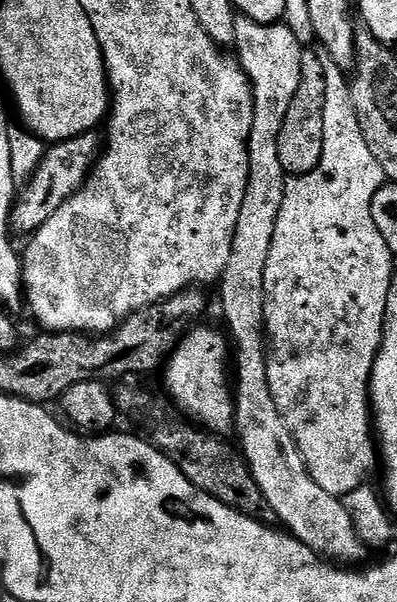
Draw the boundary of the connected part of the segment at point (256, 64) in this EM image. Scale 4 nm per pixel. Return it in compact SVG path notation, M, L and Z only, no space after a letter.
M239 18L236 22L236 40L234 43L237 51L237 59L239 65L245 70L245 74L251 80L251 89L253 90L253 130L249 134L249 182L245 190L245 202L241 202L241 214L237 214L237 230L233 234L233 250L229 250L229 262L225 262L225 270L223 275L217 281L217 289L219 288L219 304L223 307L223 320L227 323L225 327L226 335L229 337L229 348L233 353L233 399L235 402L235 427L234 435L239 435L237 439L237 448L244 460L247 461L247 468L251 472L251 476L257 482L257 486L261 490L261 494L265 494L265 502L269 502L269 506L275 512L275 519L290 535L296 540L301 541L305 546L309 546L309 550L313 550L318 556L323 557L328 562L334 562L339 566L355 566L360 563L359 559L369 552L367 545L361 542L361 538L357 534L357 530L353 526L353 522L349 518L349 514L343 506L342 499L337 496L325 494L325 490L321 490L321 486L317 486L317 482L313 482L313 478L309 474L307 464L301 458L297 442L293 438L293 434L289 430L289 426L285 426L285 418L281 418L281 410L277 410L277 402L273 402L273 394L269 390L269 378L267 377L267 357L269 355L268 345L265 343L265 266L269 262L269 246L273 242L273 230L277 230L277 214L281 214L281 198L285 194L285 186L288 177L281 166L281 158L277 155L277 138L281 138L281 126L285 126L285 114L289 114L289 106L293 106L293 98L297 94L297 86L301 86L301 58L305 51L304 45L299 44L297 38L293 36L283 22L277 24L255 24L246 18Z

